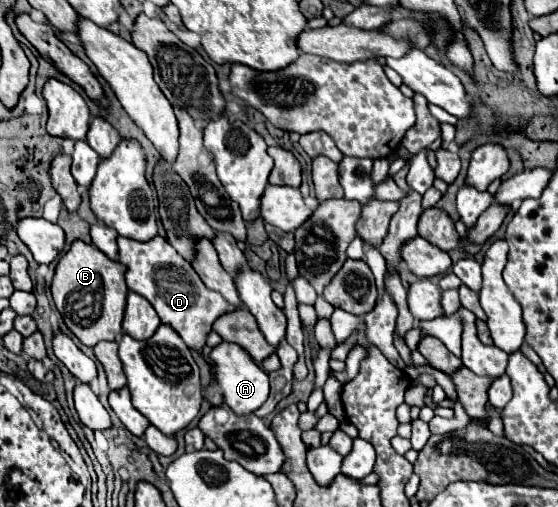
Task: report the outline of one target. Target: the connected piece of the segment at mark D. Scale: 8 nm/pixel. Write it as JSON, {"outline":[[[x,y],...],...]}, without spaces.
{"outline":[[[119,236],[117,244],[119,262],[127,266],[125,280],[129,290],[145,296],[157,310],[161,322],[173,326],[179,332],[179,336],[183,336],[183,342],[189,348],[197,348],[201,352],[201,348],[205,346],[205,336],[207,332],[211,332],[211,324],[221,314],[235,310],[235,306],[229,304],[219,292],[207,290],[193,266],[187,260],[183,260],[165,238],[155,236],[147,242],[139,242],[133,238]]]}

